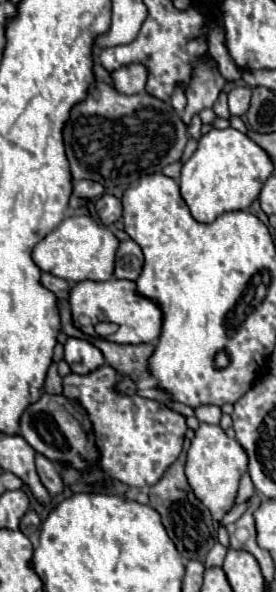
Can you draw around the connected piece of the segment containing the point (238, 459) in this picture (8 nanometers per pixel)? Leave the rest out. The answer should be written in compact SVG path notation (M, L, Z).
M201 423L195 429L195 435L191 439L191 447L187 451L187 465L185 475L199 499L209 507L215 521L221 521L223 515L233 507L233 499L237 495L239 479L243 473L247 473L247 453L237 443L237 439L229 439L221 425L209 425Z

